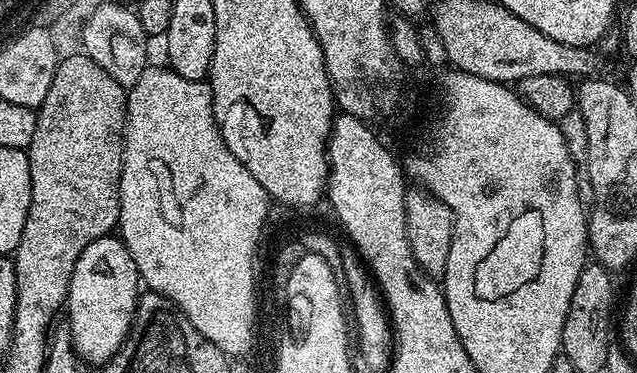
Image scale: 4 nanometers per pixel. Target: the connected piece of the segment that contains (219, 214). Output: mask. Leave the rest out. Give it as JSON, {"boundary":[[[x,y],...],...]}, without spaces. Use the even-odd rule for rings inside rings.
{"boundary":[[[149,65],[145,73],[141,73],[137,85],[127,91],[127,129],[123,132],[123,168],[119,178],[119,226],[118,234],[124,245],[129,249],[133,261],[139,270],[139,278],[150,290],[164,295],[168,300],[183,304],[184,310],[198,324],[200,331],[211,336],[215,343],[227,349],[234,357],[248,354],[247,343],[250,339],[251,326],[251,280],[257,275],[255,269],[255,246],[263,235],[263,227],[267,223],[269,196],[266,189],[259,184],[257,177],[233,157],[233,153],[225,145],[219,132],[219,122],[215,120],[213,109],[213,93],[210,82],[201,79],[186,79],[170,66],[155,67]]]}

